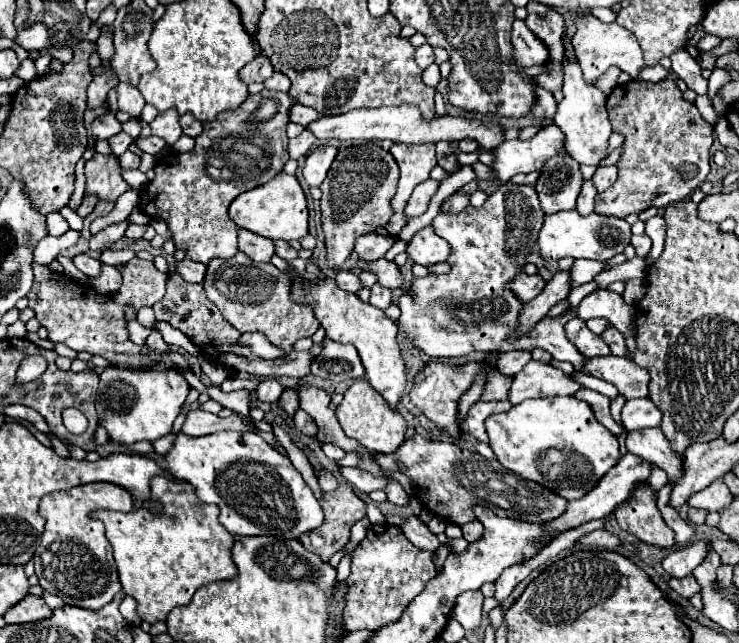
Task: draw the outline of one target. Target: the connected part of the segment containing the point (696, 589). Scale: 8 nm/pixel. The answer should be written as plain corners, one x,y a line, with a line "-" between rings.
689,575
689,577
685,577
685,579
671,579
669,581
669,587
675,591
675,593
679,593
679,595
683,595
683,597
693,597
693,595
697,595
697,593
701,593
701,587
699,587
699,583
695,581
695,577
693,575

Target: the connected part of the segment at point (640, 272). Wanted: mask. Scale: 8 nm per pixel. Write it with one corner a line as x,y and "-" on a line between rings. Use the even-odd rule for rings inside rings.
635,257
633,261
625,261
619,267
613,267
613,269
607,269
605,273
599,273
595,277
595,283
597,283
597,289
607,289
607,285
613,281
629,281
635,277
645,277
645,273
647,273
645,259

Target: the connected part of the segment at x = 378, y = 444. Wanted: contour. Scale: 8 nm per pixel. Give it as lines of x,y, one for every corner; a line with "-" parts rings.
365,379
355,381
347,389
345,399
335,409
335,415
345,435
357,439
371,453
393,453
405,441
405,429
407,429
405,419
397,409
389,409
389,405
385,405
385,399

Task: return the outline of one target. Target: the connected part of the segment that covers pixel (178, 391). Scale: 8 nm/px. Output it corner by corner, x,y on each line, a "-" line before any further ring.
107,367
101,373
97,389
99,423
107,429
109,439
133,445
137,441
155,441
173,429
173,421
189,393
189,383
175,371
127,371

